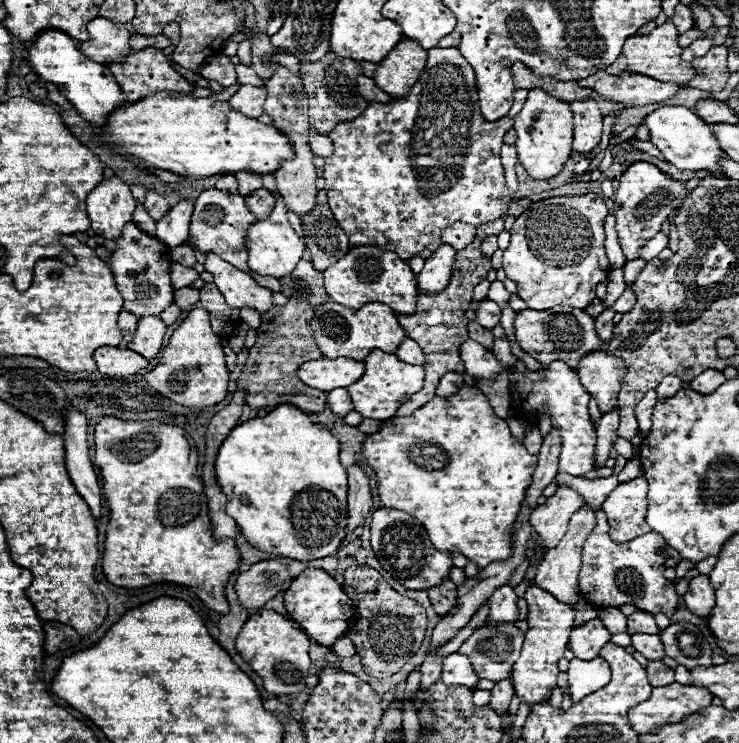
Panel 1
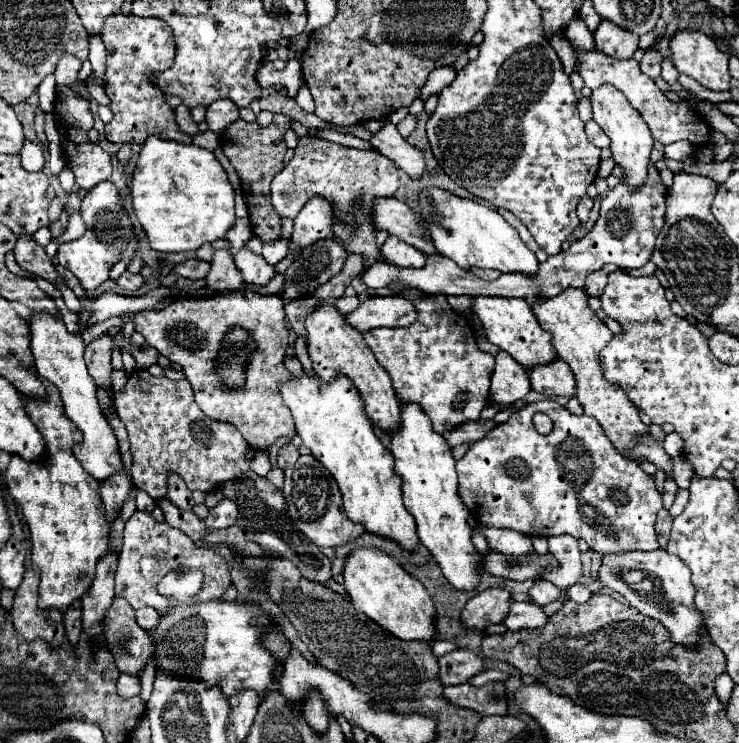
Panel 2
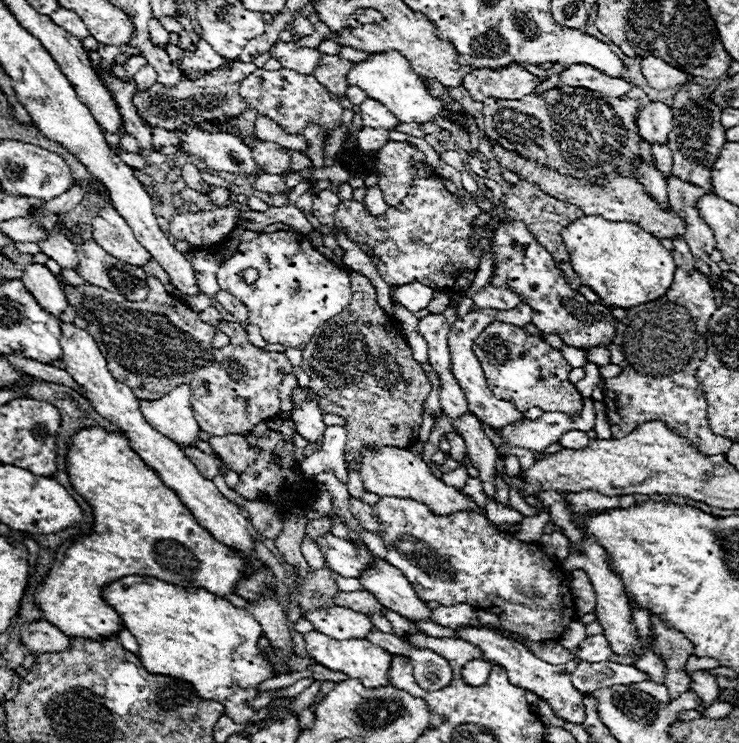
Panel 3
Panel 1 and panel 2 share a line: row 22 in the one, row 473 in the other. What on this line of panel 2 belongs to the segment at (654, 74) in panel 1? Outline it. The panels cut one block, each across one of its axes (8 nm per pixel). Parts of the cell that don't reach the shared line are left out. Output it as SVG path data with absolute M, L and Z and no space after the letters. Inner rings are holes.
M568 288L560 296L534 302L532 310L540 326L552 334L552 346L556 348L558 358L568 362L568 366L572 368L576 376L576 386L578 386L576 398L584 406L584 414L592 416L602 426L602 430L606 432L610 442L616 446L616 450L622 452L622 456L638 464L652 462L656 468L664 470L666 478L672 478L672 458L664 452L662 440L656 440L650 436L648 426L640 420L638 410L628 400L628 396L624 396L622 388L616 388L616 384L608 384L604 380L602 366L600 366L600 350L608 344L608 340L612 338L612 332L588 308L586 298L588 296L584 290Z

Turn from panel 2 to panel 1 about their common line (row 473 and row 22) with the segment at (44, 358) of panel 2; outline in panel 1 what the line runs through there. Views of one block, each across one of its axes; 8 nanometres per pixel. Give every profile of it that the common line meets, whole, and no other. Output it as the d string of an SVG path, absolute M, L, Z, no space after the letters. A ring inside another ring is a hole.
M96 16L96 20L90 20L88 24L90 40L80 42L78 50L88 56L94 62L110 62L110 60L124 60L128 56L128 30L124 24L116 24L108 18Z

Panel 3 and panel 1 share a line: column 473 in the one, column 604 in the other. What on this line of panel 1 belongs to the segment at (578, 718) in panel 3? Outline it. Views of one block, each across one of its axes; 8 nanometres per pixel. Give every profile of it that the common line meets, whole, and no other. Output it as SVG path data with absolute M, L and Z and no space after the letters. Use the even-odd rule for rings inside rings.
M594 618L572 628L568 646L576 658L592 660L598 656L600 648L606 642L610 642L610 632L604 628L604 624L598 618Z

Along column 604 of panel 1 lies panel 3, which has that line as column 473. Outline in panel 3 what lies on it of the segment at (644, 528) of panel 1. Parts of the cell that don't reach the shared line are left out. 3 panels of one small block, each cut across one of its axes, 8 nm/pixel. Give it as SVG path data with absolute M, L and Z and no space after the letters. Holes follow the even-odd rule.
M382 448L378 452L364 452L360 478L370 492L378 496L412 498L416 502L426 504L436 516L448 516L454 512L476 512L476 514L486 516L486 512L480 510L478 504L470 496L462 494L454 486L444 484L440 478L432 474L430 466L422 458L414 456L410 450L404 450L404 448Z

